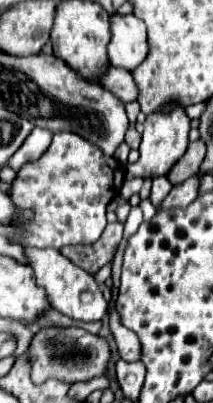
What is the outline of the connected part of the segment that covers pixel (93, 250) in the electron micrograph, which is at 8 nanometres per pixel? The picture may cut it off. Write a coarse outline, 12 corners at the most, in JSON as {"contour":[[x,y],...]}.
{"contour":[[108,223],[92,245],[60,253],[90,275],[114,259],[124,225]]}

